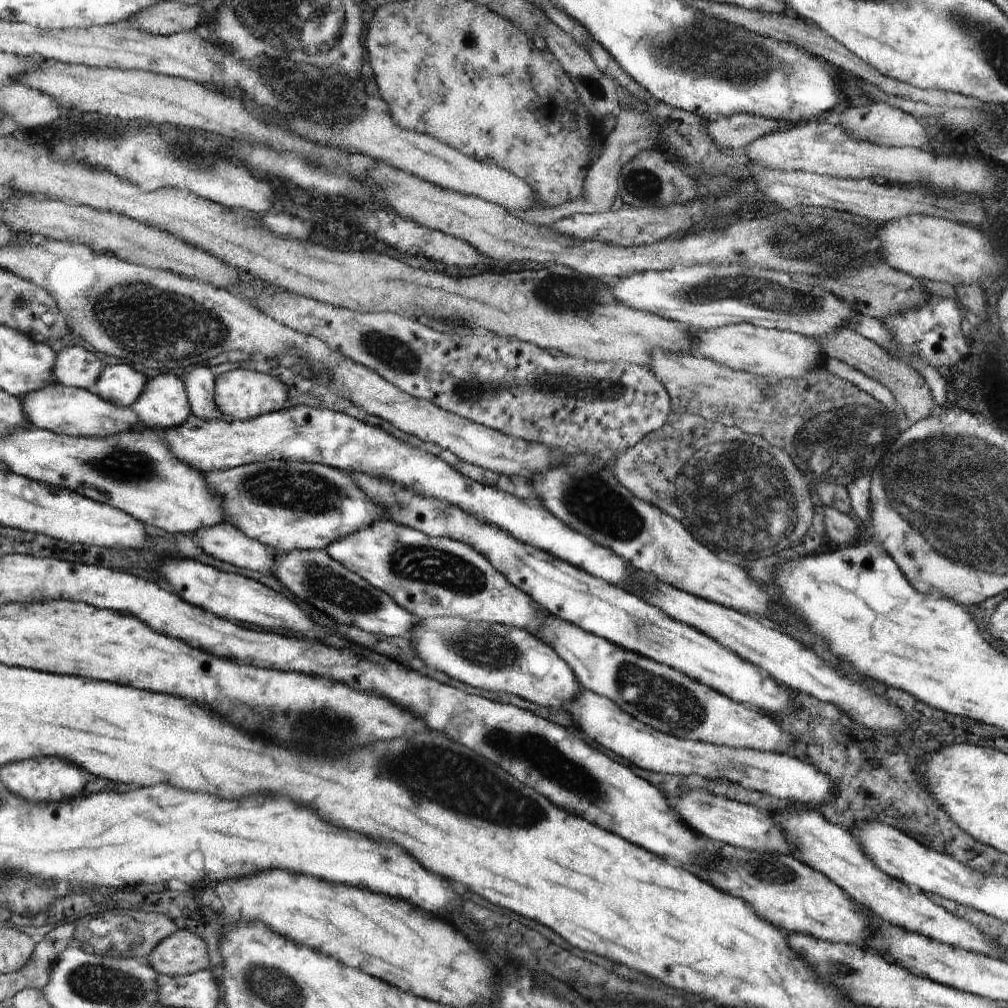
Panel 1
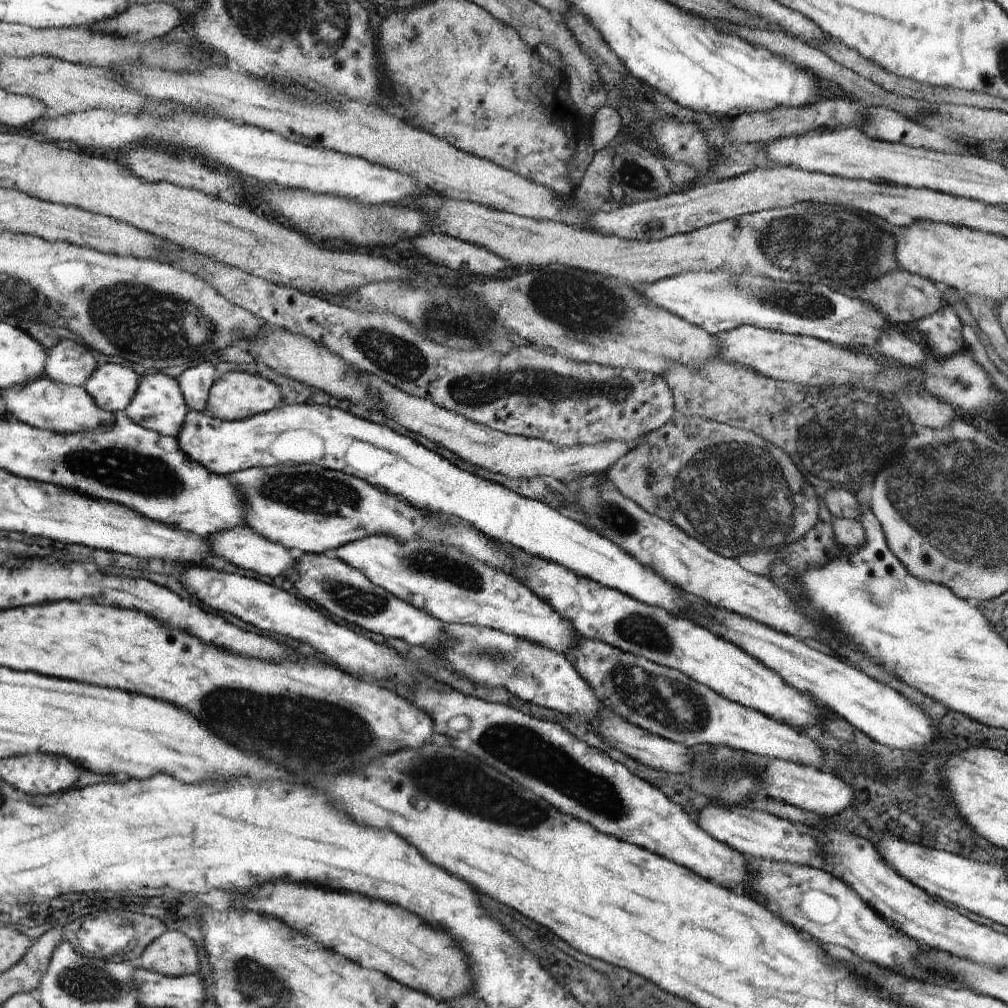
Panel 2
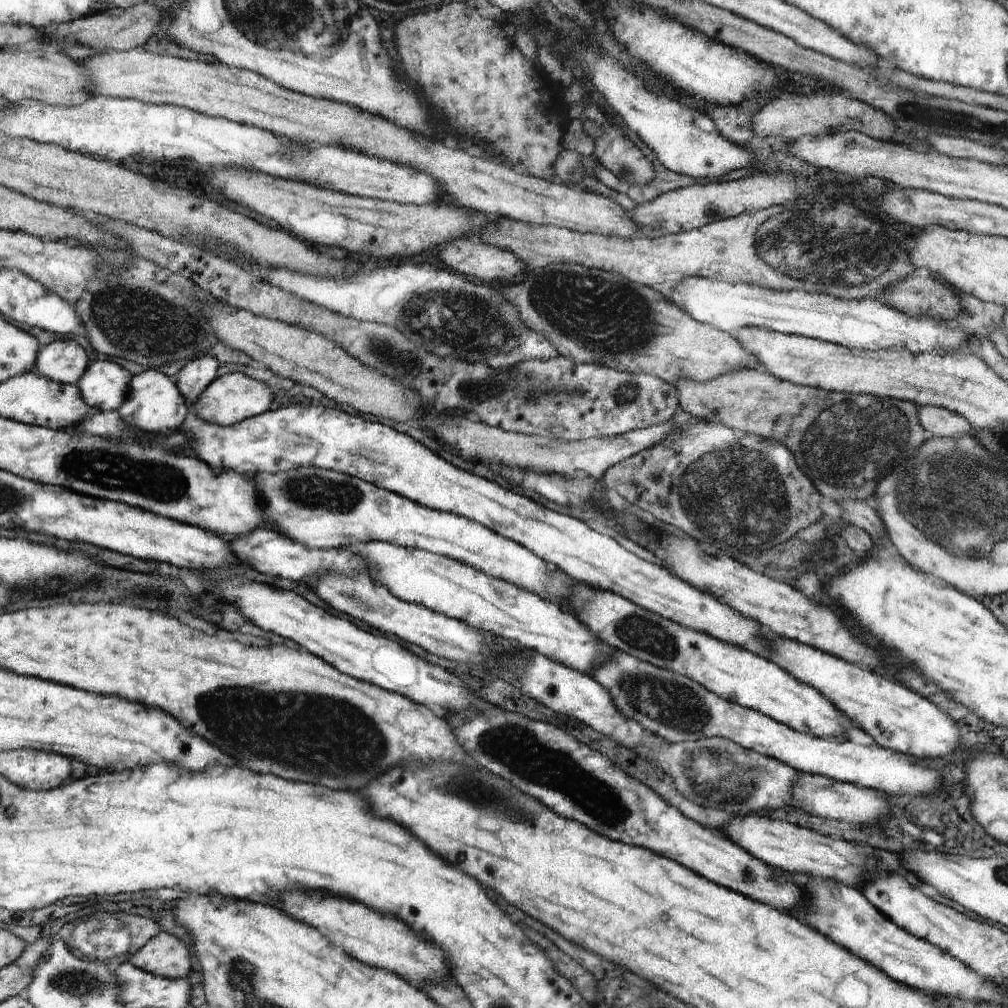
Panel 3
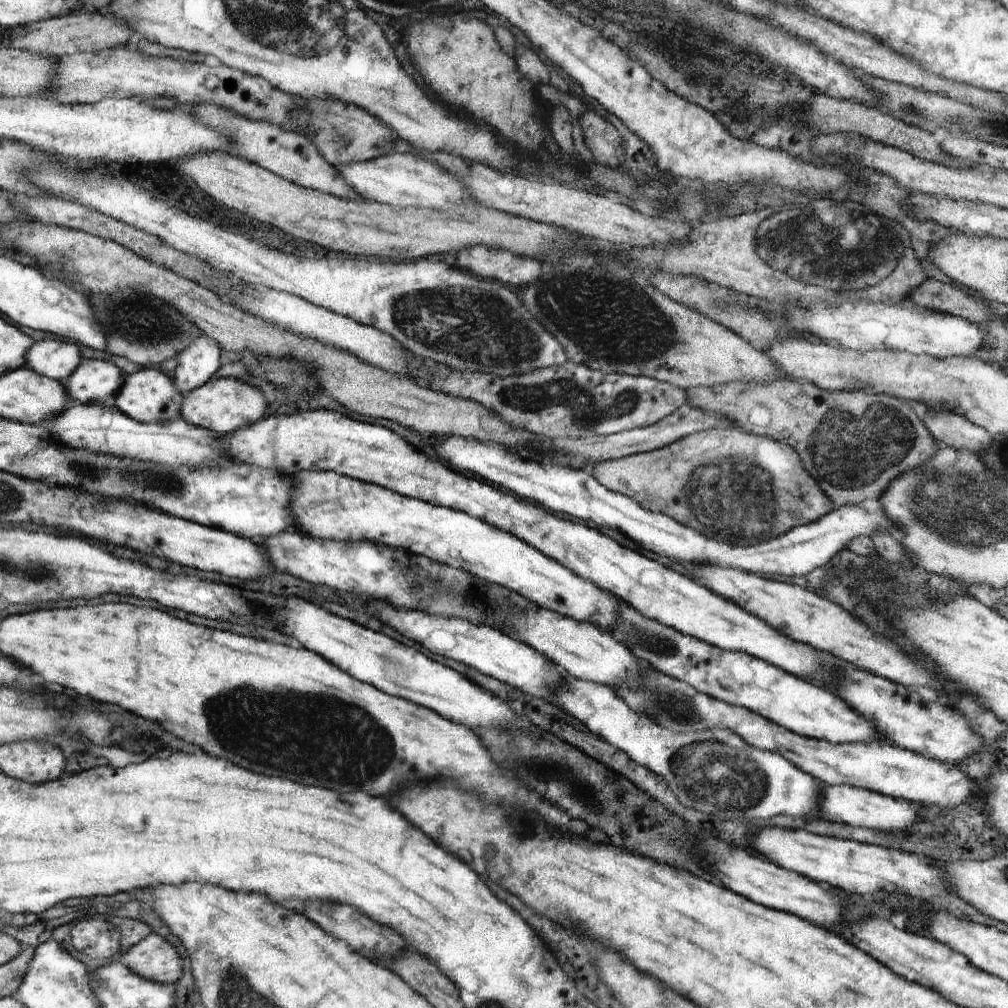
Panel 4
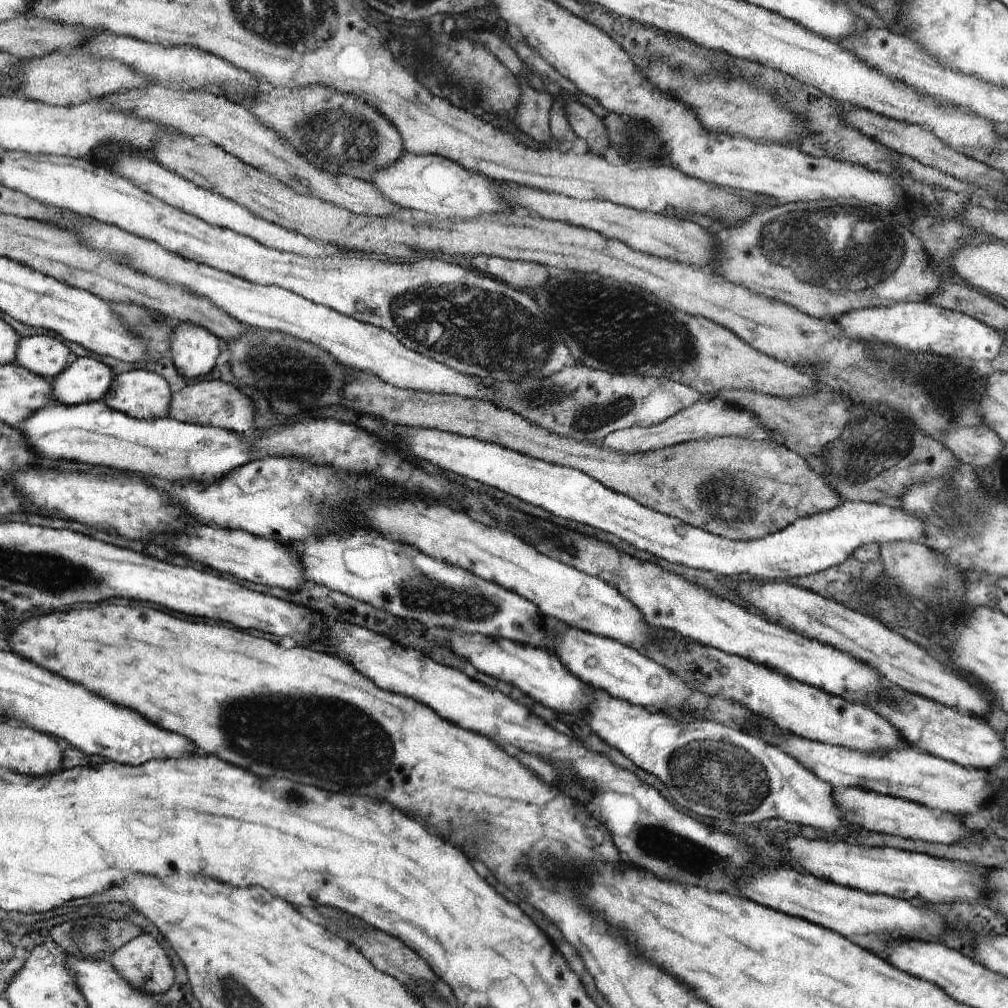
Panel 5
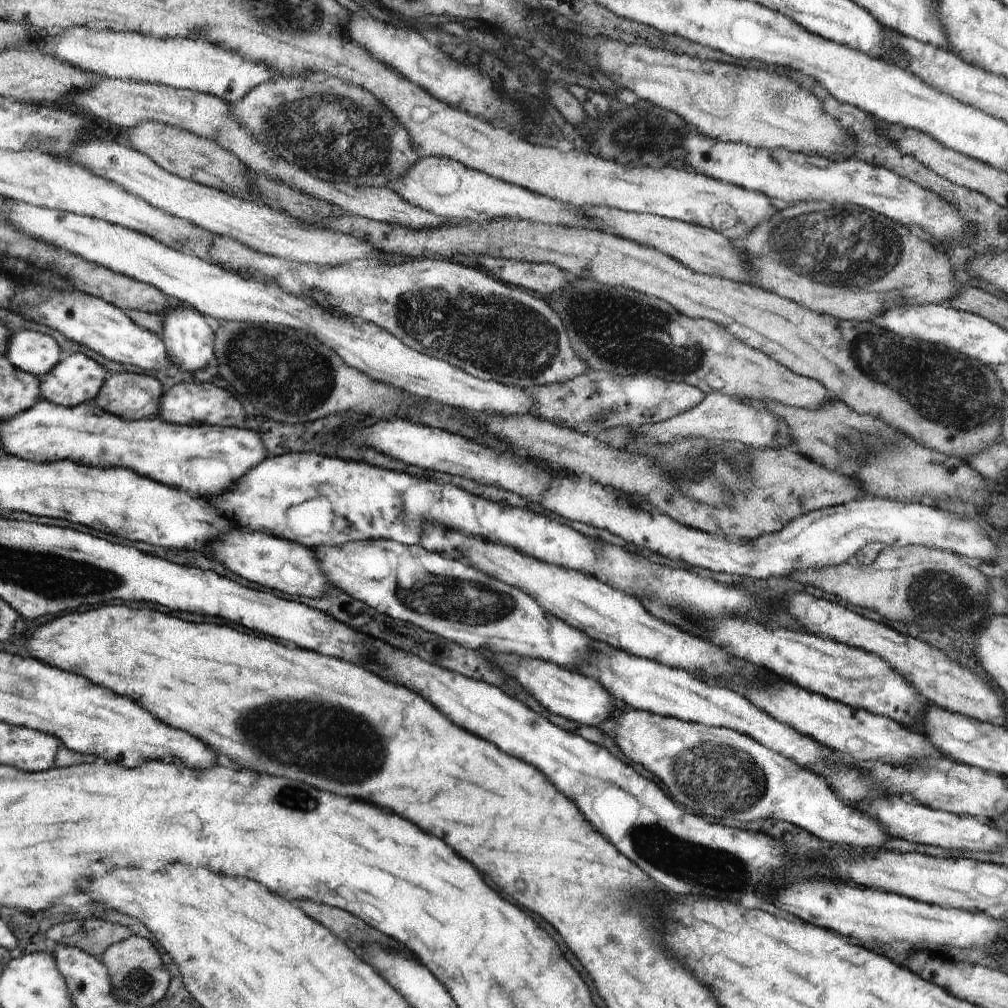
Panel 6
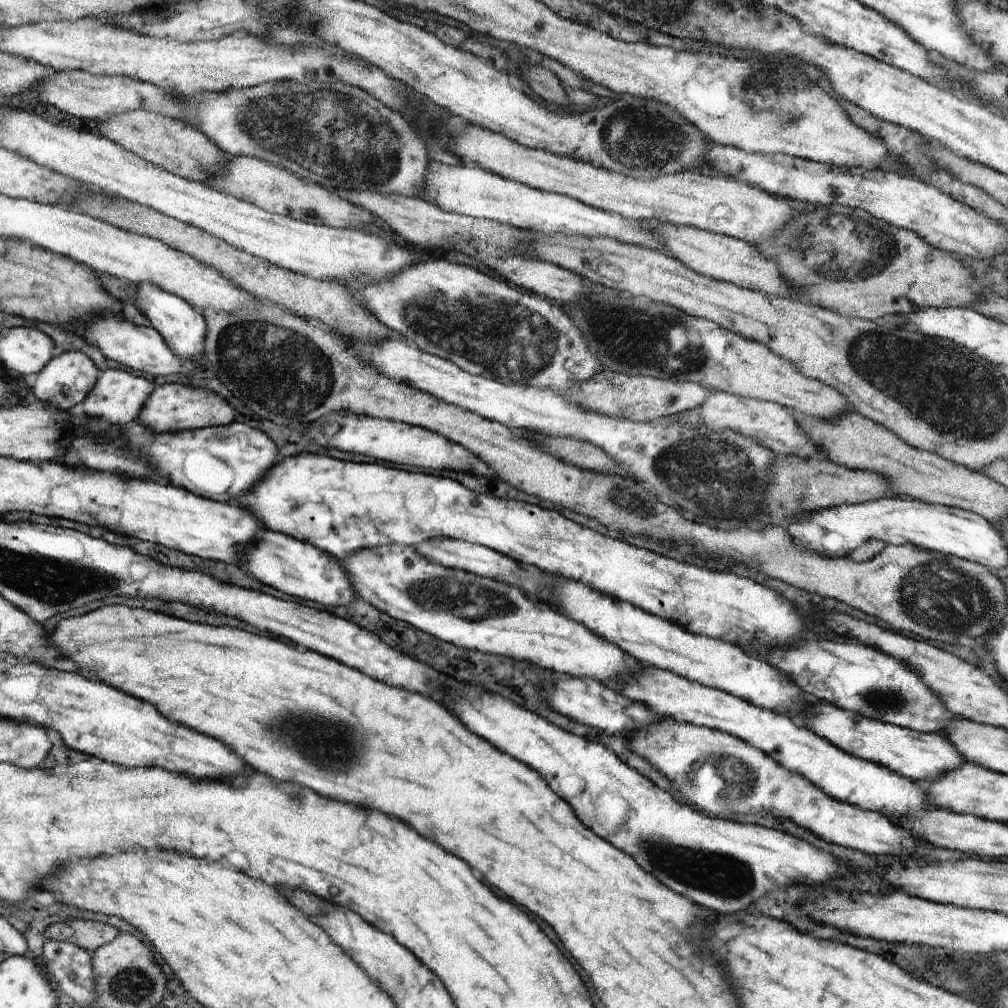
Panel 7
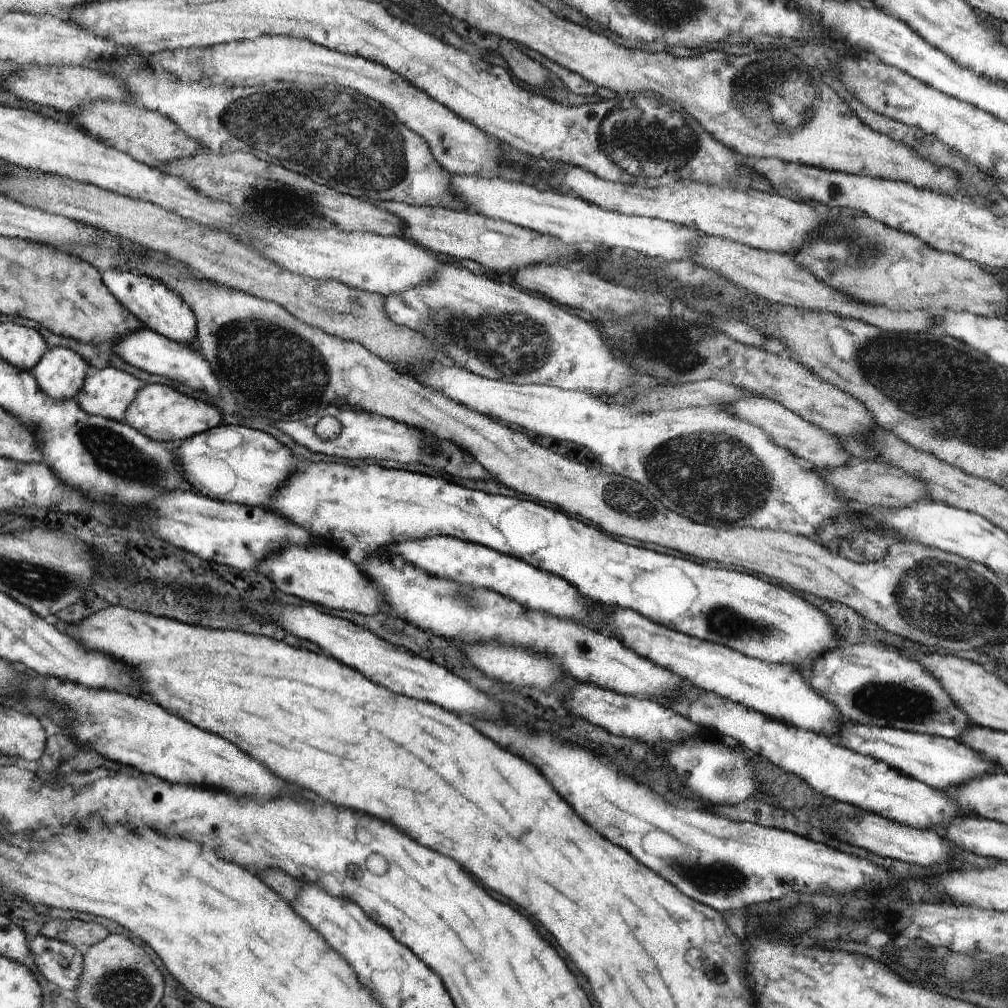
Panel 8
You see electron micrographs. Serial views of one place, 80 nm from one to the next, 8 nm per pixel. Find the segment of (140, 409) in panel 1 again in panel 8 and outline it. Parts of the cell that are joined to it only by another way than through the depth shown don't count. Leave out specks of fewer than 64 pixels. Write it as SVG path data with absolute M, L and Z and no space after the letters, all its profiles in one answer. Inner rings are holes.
M104 368L86 380L82 394L78 394L78 398L74 400L88 414L122 423L127 416L127 411L130 410L144 386L143 380L130 376L130 373L120 372L118 368Z

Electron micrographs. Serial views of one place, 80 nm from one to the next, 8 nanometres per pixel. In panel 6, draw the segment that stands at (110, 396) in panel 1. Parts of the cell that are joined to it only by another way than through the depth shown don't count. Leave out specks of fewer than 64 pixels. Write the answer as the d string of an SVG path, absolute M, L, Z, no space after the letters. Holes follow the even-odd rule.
M69 354L50 373L40 378L41 399L65 407L92 402L105 384L106 370L84 354Z

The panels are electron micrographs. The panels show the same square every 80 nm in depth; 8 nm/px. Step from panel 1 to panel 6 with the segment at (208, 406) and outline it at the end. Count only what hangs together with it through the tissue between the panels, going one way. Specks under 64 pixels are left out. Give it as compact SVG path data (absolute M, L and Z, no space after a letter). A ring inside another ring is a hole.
M182 304L180 307L167 311L164 316L164 330L160 337L165 343L172 365L178 364L179 368L186 372L196 372L208 366L215 358L215 332L206 322L204 315Z

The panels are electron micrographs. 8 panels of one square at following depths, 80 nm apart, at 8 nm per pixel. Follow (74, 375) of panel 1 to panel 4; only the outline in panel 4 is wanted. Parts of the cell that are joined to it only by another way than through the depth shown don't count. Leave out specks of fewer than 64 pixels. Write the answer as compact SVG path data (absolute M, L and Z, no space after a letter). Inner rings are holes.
M42 340L27 353L27 364L38 374L66 384L82 362L76 343L62 340Z

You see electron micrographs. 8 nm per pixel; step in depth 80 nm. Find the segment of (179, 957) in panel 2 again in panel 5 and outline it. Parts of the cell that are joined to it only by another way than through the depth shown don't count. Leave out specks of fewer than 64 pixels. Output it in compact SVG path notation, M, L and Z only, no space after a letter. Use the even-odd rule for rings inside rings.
M150 936L134 938L107 957L114 968L143 993L162 996L174 984L174 968L160 944Z

